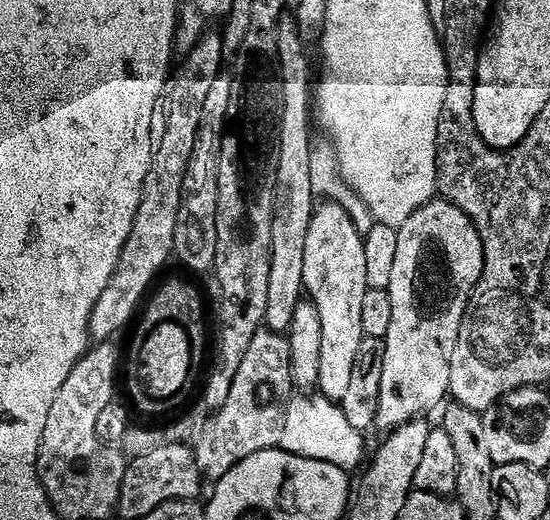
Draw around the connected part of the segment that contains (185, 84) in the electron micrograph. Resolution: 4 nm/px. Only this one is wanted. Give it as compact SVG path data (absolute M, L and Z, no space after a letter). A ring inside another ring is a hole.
M214 30L207 32L204 38L200 38L196 47L185 53L183 60L186 61L179 68L177 65L167 79L166 88L162 91L156 110L152 114L152 166L148 170L148 178L144 178L144 190L132 226L132 234L126 239L114 277L110 279L104 294L100 294L96 310L92 310L90 339L94 342L113 341L114 335L130 319L135 319L140 305L147 299L152 285L159 279L158 271L174 256L176 222L180 214L192 150L196 150L204 102L212 91L216 78L224 72L221 35Z

